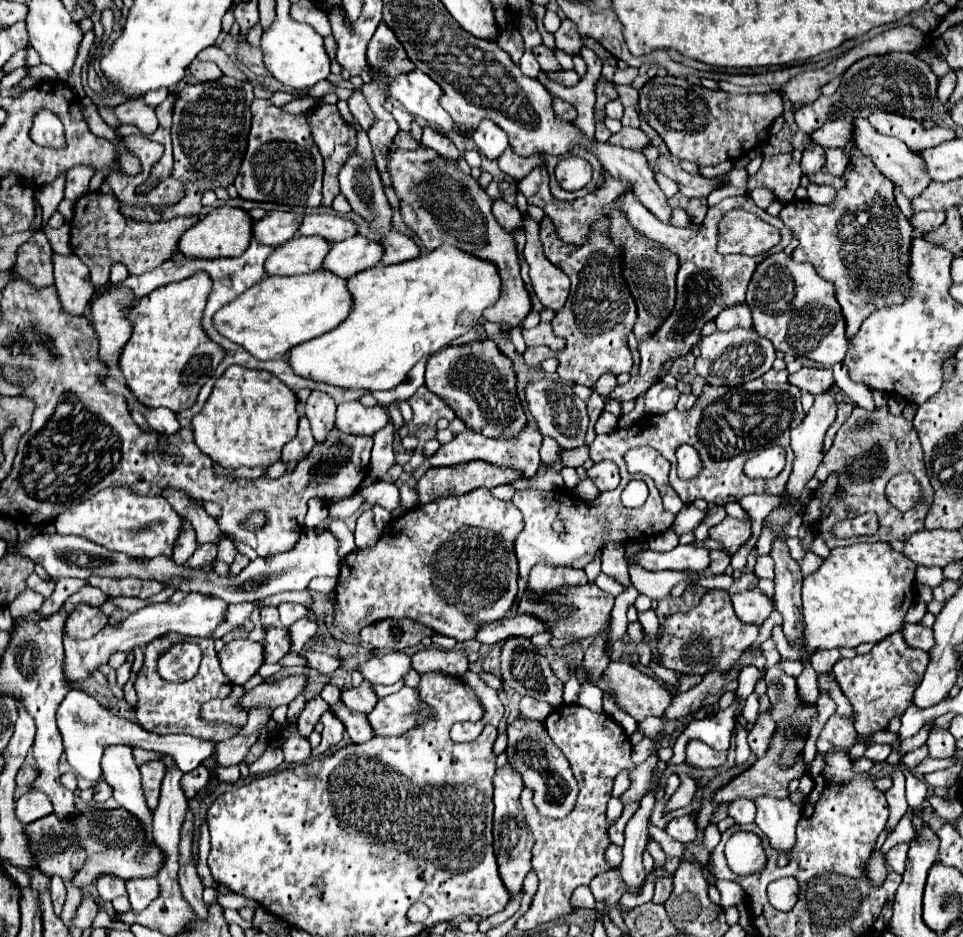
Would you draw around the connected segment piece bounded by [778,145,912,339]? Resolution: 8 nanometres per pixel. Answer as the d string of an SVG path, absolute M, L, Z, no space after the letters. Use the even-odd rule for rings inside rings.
M854 145L842 179L846 179L846 185L832 203L816 205L794 199L784 205L778 217L800 239L792 257L800 263L812 263L820 271L820 277L836 285L850 339L868 313L884 305L900 303L908 295L908 245L912 241L912 227L894 201L892 181L878 173L872 161Z

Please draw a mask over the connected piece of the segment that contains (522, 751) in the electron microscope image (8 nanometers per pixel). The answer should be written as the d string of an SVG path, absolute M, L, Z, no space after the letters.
M514 721L508 725L508 761L522 775L524 787L534 791L534 805L546 817L566 817L576 803L578 785L572 769L540 721Z

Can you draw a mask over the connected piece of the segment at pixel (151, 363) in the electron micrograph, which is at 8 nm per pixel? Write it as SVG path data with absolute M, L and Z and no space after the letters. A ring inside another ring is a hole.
M196 273L188 281L178 281L156 289L148 297L142 297L130 311L132 335L124 345L118 367L126 379L126 387L134 399L148 409L166 407L180 413L194 405L198 391L214 375L214 369L224 357L224 351L216 343L204 337L200 329L200 317L210 293L212 281L206 273Z

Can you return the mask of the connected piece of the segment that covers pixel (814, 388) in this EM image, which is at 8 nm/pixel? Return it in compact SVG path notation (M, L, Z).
M802 367L800 371L790 373L788 381L790 381L790 385L796 385L800 391L808 391L812 395L824 393L824 389L830 389L834 385L830 369L806 369L806 367Z

